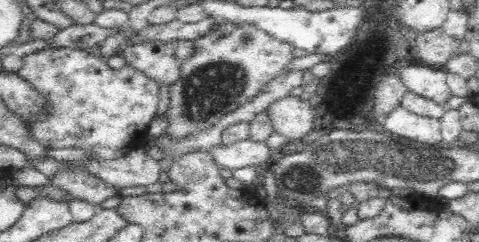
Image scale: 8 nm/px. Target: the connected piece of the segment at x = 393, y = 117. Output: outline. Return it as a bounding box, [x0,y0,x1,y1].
[381,104,442,146]

